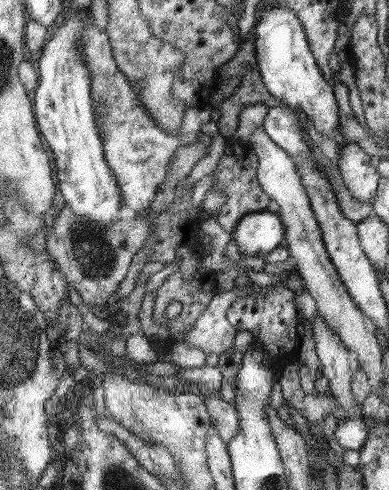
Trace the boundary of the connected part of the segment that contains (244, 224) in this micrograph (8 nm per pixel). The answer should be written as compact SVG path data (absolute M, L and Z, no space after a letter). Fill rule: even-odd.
M268 210L243 216L231 232L231 240L242 256L268 256L285 236L285 225L278 213Z

